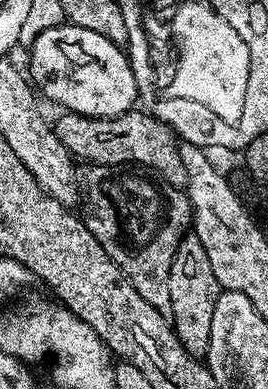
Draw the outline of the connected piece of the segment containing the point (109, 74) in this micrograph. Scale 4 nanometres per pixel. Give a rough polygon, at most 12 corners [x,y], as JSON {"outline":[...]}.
{"outline":[[67,22],[39,33],[29,76],[72,113],[115,118],[139,86],[128,53]]}

